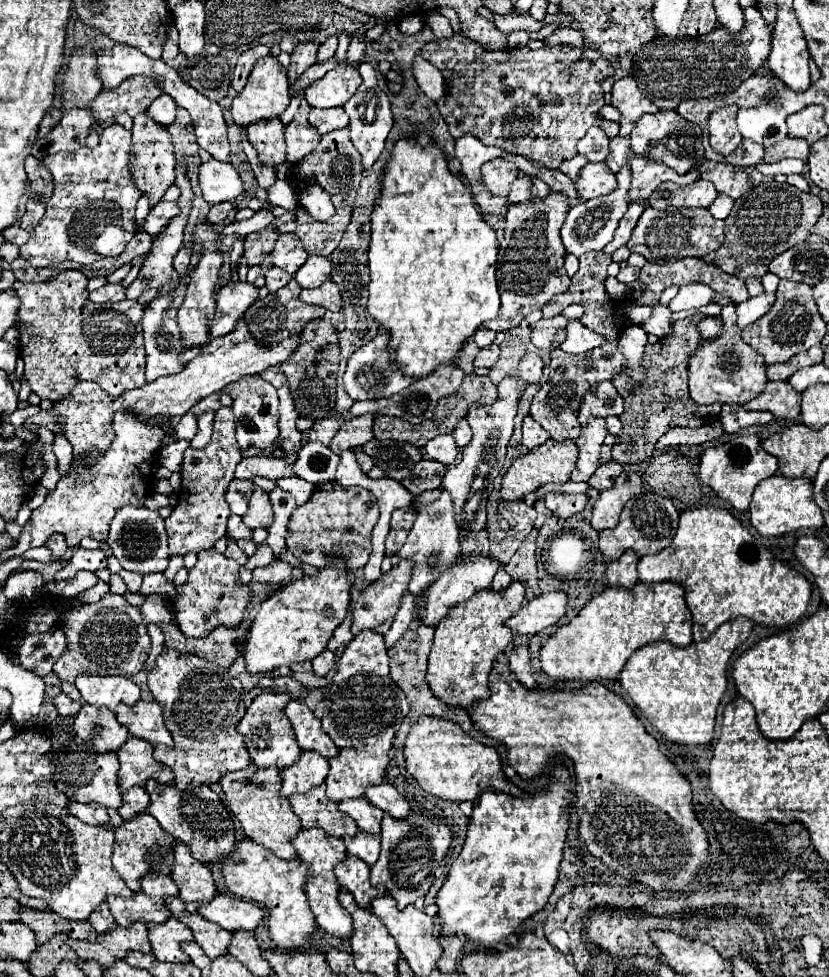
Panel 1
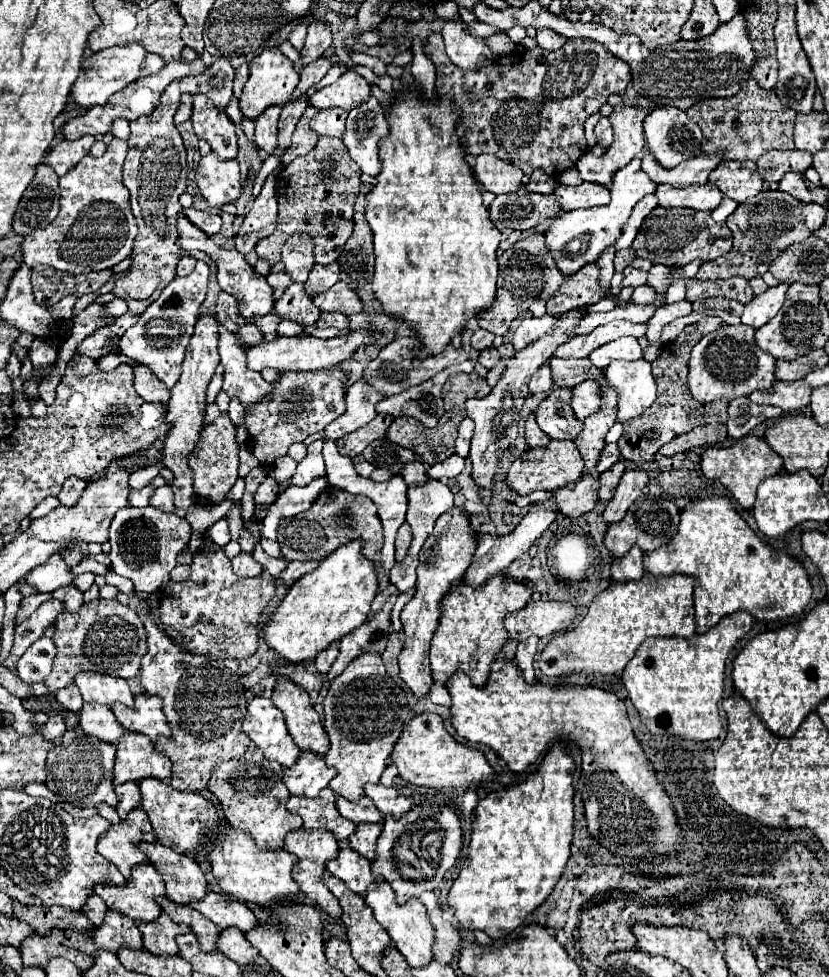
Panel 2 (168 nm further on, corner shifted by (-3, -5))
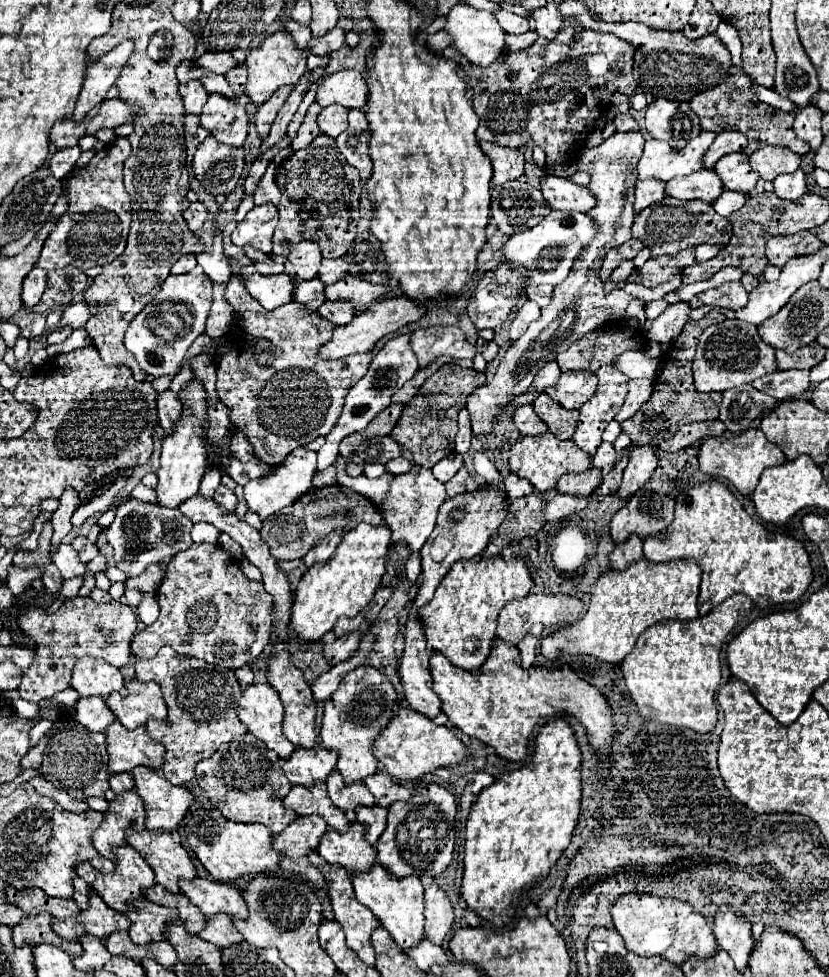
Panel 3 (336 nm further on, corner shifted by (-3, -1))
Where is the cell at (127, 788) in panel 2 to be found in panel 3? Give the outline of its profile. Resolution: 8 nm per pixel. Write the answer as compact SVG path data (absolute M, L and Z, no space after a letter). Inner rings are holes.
M123 772L123 774L115 774L109 778L109 792L107 792L107 800L113 802L119 794L127 792L127 790L133 790L135 784L133 784L133 776L129 772Z

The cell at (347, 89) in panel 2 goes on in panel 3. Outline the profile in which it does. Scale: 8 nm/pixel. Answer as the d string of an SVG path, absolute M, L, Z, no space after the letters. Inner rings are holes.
M341 70L329 74L325 82L317 90L317 104L341 104L345 108L363 108L367 104L369 88L361 72L357 70Z

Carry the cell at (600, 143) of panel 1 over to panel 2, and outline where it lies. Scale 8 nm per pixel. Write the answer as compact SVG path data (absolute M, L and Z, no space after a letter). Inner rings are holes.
M601 118L595 126L595 136L599 140L599 146L603 148L609 148L611 142L613 142L613 128L611 128L611 122L609 118Z

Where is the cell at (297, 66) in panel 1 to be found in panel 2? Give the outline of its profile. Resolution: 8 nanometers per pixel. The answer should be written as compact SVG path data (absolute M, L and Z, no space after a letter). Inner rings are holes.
M317 22L315 26L309 26L305 46L301 48L303 64L307 66L313 60L317 60L329 46L331 46L331 30L323 22Z

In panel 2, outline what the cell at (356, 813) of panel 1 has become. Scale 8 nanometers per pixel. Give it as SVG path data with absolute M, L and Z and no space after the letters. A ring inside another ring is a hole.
M337 796L337 810L341 816L345 816L347 820L355 822L355 824L377 824L381 822L381 814L375 808L375 804L371 802L371 798L363 796L359 802L349 802L343 796Z

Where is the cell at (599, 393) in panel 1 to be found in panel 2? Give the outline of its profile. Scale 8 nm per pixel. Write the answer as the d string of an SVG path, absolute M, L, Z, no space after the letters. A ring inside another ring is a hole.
M585 380L577 386L573 386L573 396L571 396L571 408L575 412L577 420L585 420L589 414L599 410L601 402L601 388L593 380Z

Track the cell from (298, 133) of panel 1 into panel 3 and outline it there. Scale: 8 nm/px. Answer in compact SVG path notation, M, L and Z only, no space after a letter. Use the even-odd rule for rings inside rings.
M313 102L313 104L309 106L307 114L305 114L305 120L303 120L303 124L301 124L297 136L295 136L293 142L291 142L291 150L293 150L293 152L295 152L295 150L303 150L305 146L309 146L309 144L313 142L315 136L319 136L319 126L315 124L315 118L317 118L319 112L321 112L321 106Z

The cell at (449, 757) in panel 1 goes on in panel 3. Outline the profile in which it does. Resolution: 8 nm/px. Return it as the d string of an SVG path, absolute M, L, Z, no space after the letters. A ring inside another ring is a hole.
M399 708L399 714L375 740L373 750L379 758L379 764L383 764L383 768L399 780L421 778L423 774L435 772L437 768L473 760L473 756L469 754L465 744L453 734L453 730L437 726L433 720L427 720L427 716L421 716L411 708Z

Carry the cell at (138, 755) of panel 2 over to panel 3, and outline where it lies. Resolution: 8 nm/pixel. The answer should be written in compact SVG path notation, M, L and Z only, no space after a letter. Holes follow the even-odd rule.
M113 722L107 730L107 752L109 752L109 772L131 772L137 766L161 768L165 762L165 748L151 740L143 726L135 730L125 730L119 722Z

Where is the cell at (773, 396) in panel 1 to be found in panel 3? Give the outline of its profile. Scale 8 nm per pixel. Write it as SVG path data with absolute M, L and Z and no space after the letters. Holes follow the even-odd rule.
M775 370L753 382L753 386L775 400L795 400L801 398L809 388L809 370Z

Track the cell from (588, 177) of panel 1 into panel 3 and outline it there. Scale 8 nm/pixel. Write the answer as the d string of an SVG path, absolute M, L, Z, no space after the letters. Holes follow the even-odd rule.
M547 176L541 184L541 192L553 210L585 212L595 206L595 196L587 186L573 184L561 176Z

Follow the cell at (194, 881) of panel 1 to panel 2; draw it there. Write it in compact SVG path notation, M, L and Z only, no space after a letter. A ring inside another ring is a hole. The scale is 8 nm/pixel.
M139 842L137 846L147 854L149 862L163 876L165 896L169 900L177 904L189 904L191 900L205 896L207 882L193 856L177 854L159 842Z

